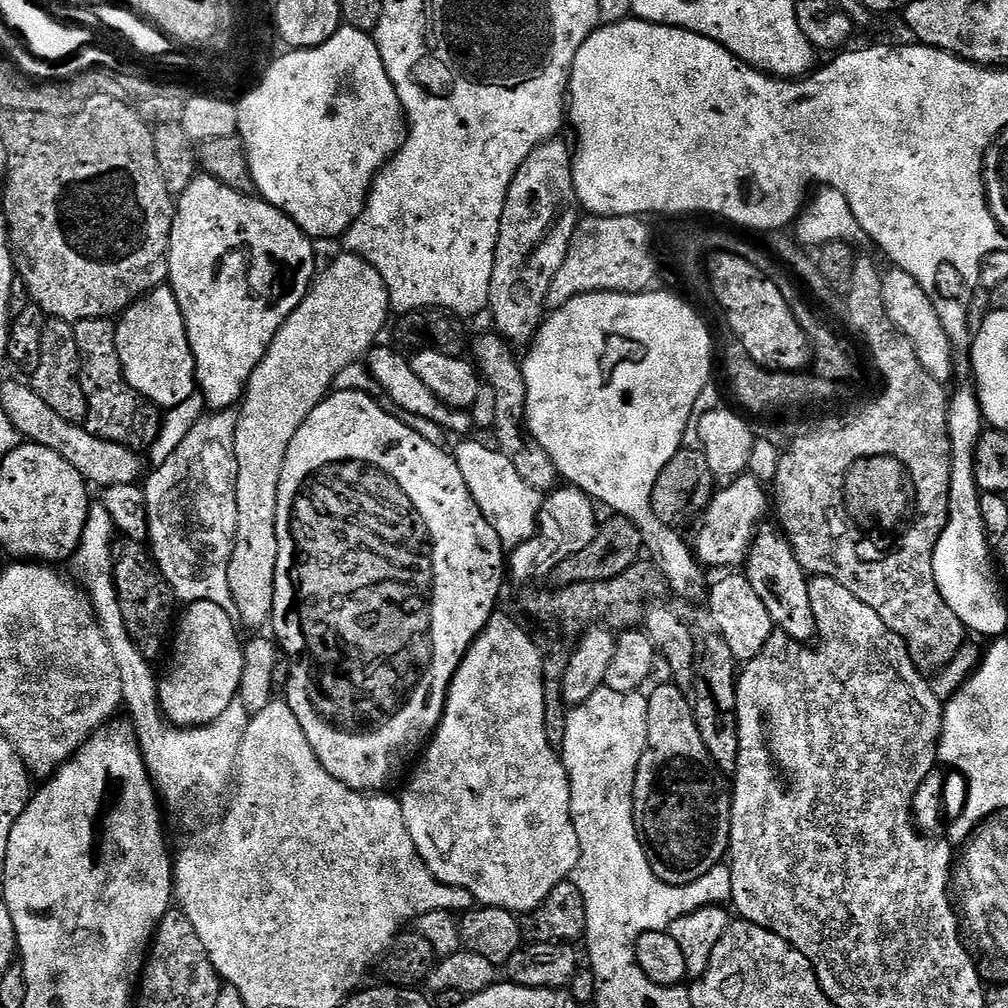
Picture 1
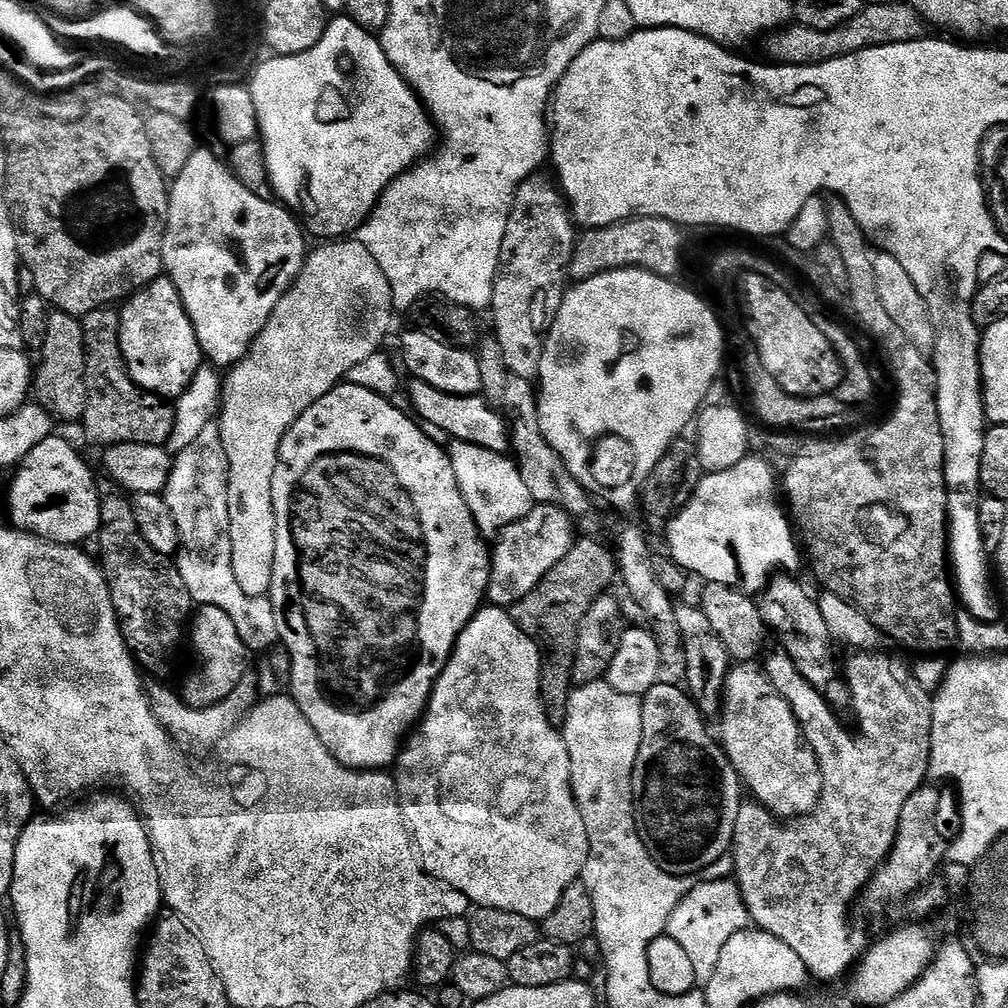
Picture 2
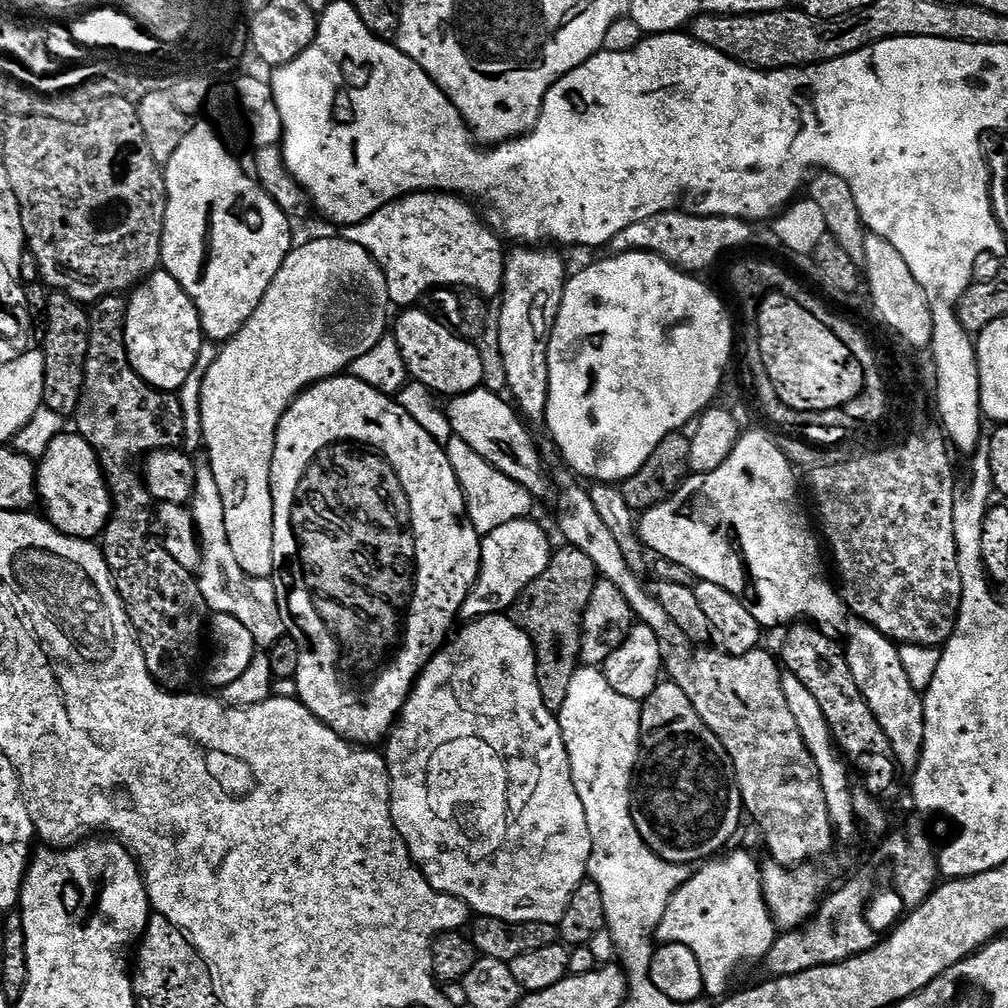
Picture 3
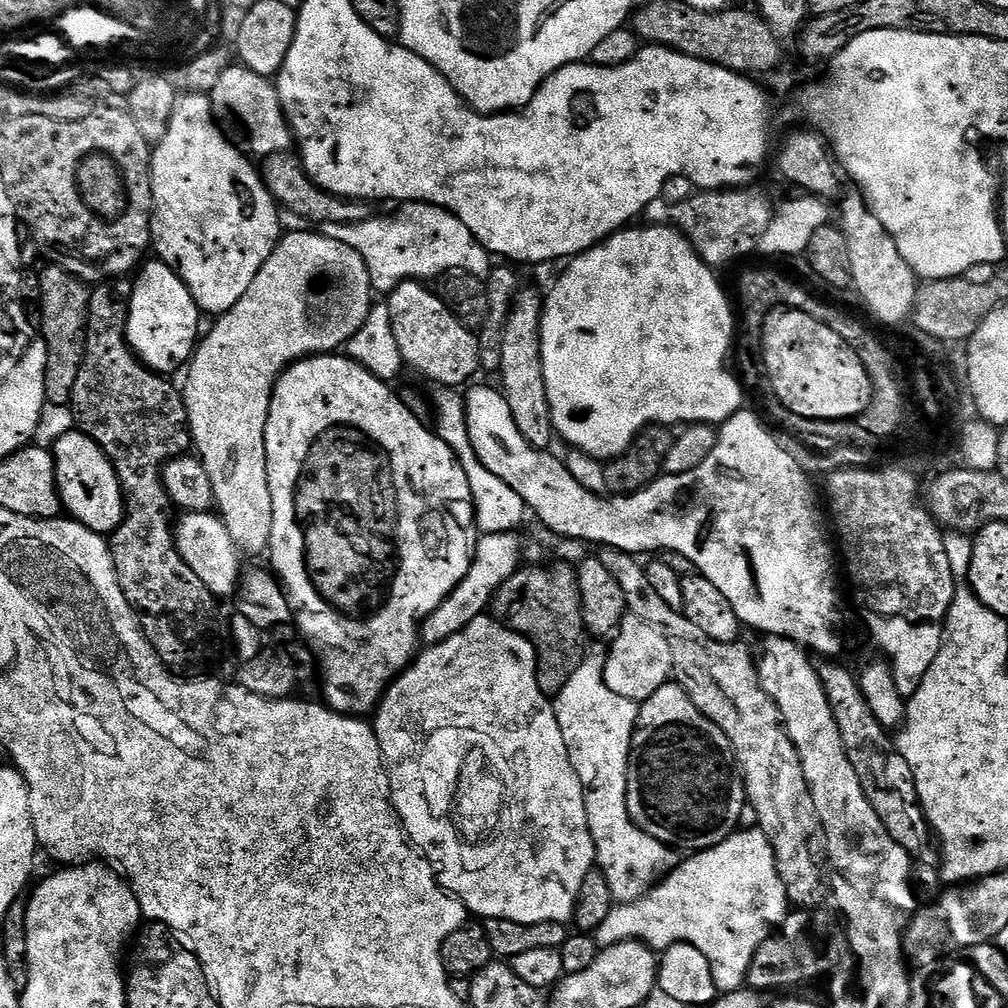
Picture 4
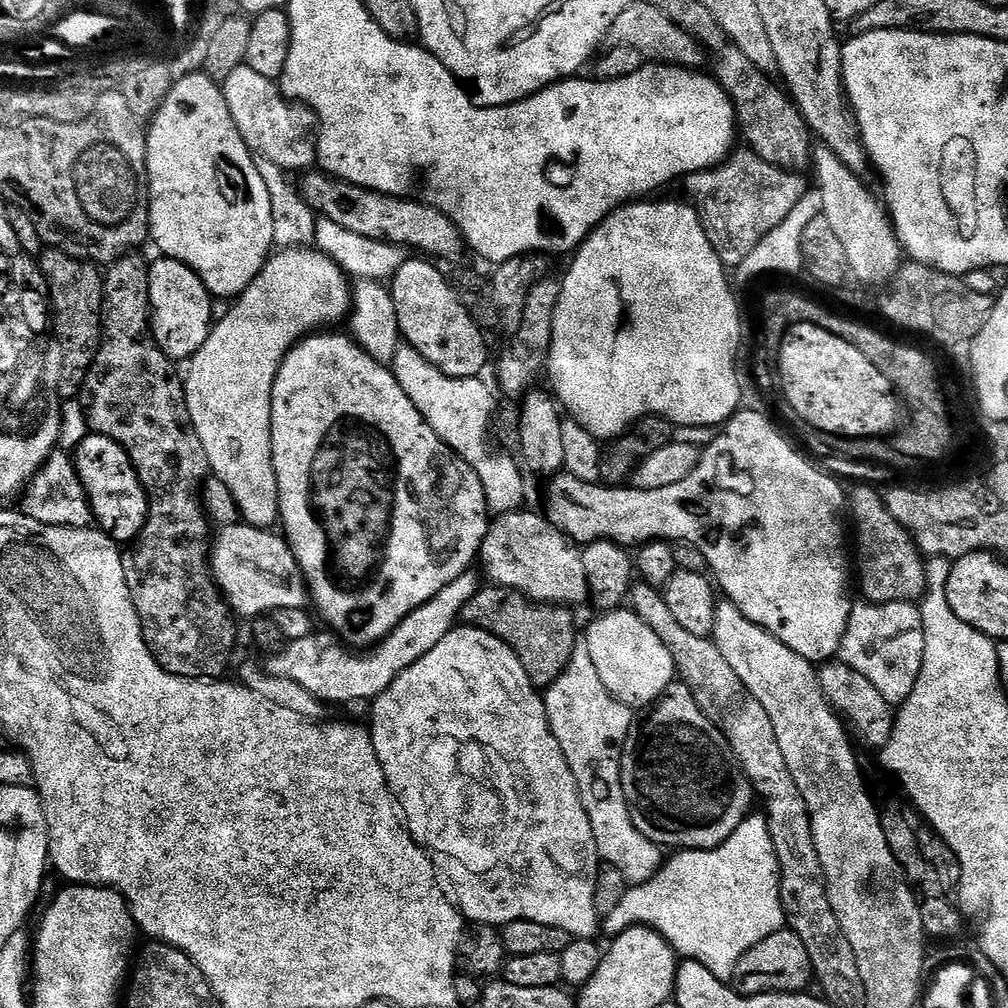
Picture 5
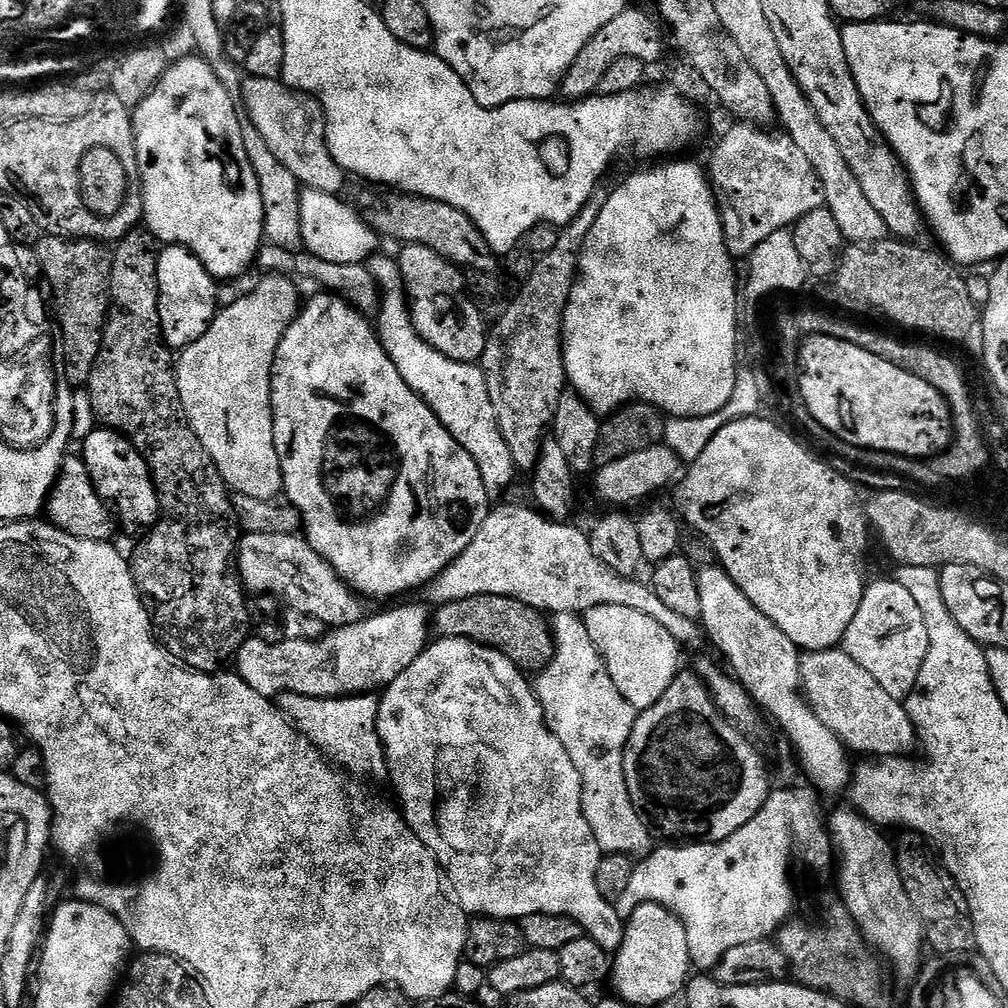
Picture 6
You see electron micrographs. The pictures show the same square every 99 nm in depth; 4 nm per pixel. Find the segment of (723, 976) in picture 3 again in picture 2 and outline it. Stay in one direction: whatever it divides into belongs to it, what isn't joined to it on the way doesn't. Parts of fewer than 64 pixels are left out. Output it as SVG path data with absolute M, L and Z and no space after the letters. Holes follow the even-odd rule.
M731 879L704 880L697 883L696 889L670 914L666 934L686 950L690 958L690 966L694 966L697 981L706 982L710 974L714 974L714 966L718 964L718 954L722 954L722 946L734 938L734 934L745 931L750 921L740 887Z

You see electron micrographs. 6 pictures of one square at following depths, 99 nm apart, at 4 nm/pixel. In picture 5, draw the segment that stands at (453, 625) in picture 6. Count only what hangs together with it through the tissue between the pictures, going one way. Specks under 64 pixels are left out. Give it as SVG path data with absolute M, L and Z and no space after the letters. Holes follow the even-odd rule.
M484 586L477 590L470 602L466 602L462 620L465 625L497 634L524 632L520 636L520 644L518 643L519 658L530 682L537 689L544 690L564 673L572 655L578 651L578 632L576 636L576 620L572 617L572 612L571 607L531 600L512 588Z

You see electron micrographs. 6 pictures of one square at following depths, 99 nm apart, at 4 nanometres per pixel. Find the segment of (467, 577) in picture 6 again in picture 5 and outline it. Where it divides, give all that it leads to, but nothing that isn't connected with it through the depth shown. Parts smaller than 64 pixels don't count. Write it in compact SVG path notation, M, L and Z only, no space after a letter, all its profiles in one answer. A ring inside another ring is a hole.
M528 511L508 512L489 523L478 557L479 563L484 563L483 575L488 575L493 585L512 588L545 604L577 606L587 601L590 593L583 551L561 534L547 515Z

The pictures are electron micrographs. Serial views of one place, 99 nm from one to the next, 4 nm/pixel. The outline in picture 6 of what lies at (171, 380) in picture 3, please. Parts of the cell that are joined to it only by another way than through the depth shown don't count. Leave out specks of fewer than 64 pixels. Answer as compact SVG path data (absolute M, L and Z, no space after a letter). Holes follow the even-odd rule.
M168 246L161 251L158 258L158 314L160 315L160 325L162 334L169 348L173 350L183 350L189 348L206 330L210 330L212 320L218 311L216 304L217 281L190 254L190 250Z

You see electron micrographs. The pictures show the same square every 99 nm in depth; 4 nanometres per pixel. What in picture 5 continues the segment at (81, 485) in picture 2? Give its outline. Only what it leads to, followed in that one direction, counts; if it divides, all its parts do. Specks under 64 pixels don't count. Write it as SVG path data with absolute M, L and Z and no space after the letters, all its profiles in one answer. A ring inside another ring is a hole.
M90 434L76 447L74 459L92 507L95 523L107 532L117 545L131 545L140 535L142 526L146 526L148 499L126 450L122 450L122 446L118 446L118 442L110 438Z

